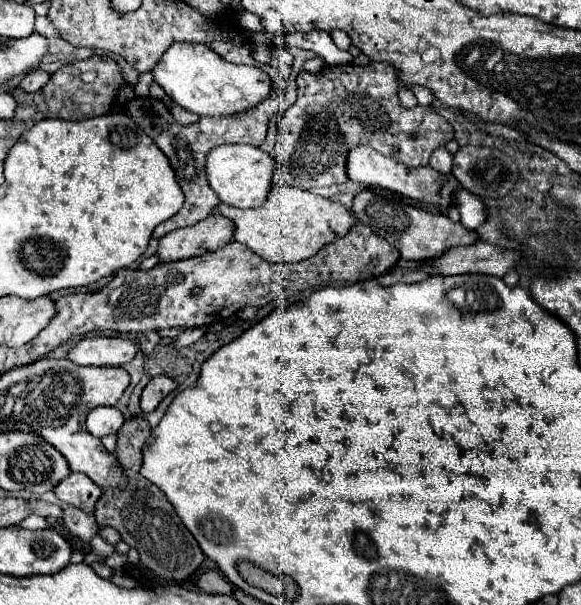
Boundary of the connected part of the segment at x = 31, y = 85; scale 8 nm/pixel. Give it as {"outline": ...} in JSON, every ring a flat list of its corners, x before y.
{"outline":[[38,68,38,70,32,70,30,74,24,76,20,88,26,90,26,92,36,92,36,90,40,90,40,88,48,82,48,78,50,78,48,72,44,72,44,70,40,70,40,68]]}

